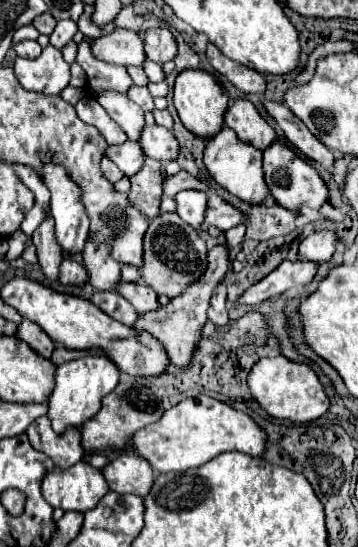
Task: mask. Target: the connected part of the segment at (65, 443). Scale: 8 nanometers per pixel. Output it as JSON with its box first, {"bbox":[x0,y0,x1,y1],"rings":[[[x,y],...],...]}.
{"bbox":[26,416,84,468],"rings":[[[48,416],[32,422],[26,434],[34,450],[48,454],[58,468],[70,468],[82,460],[84,452],[80,446],[80,432],[68,430],[68,434],[56,434],[48,422]]]}

